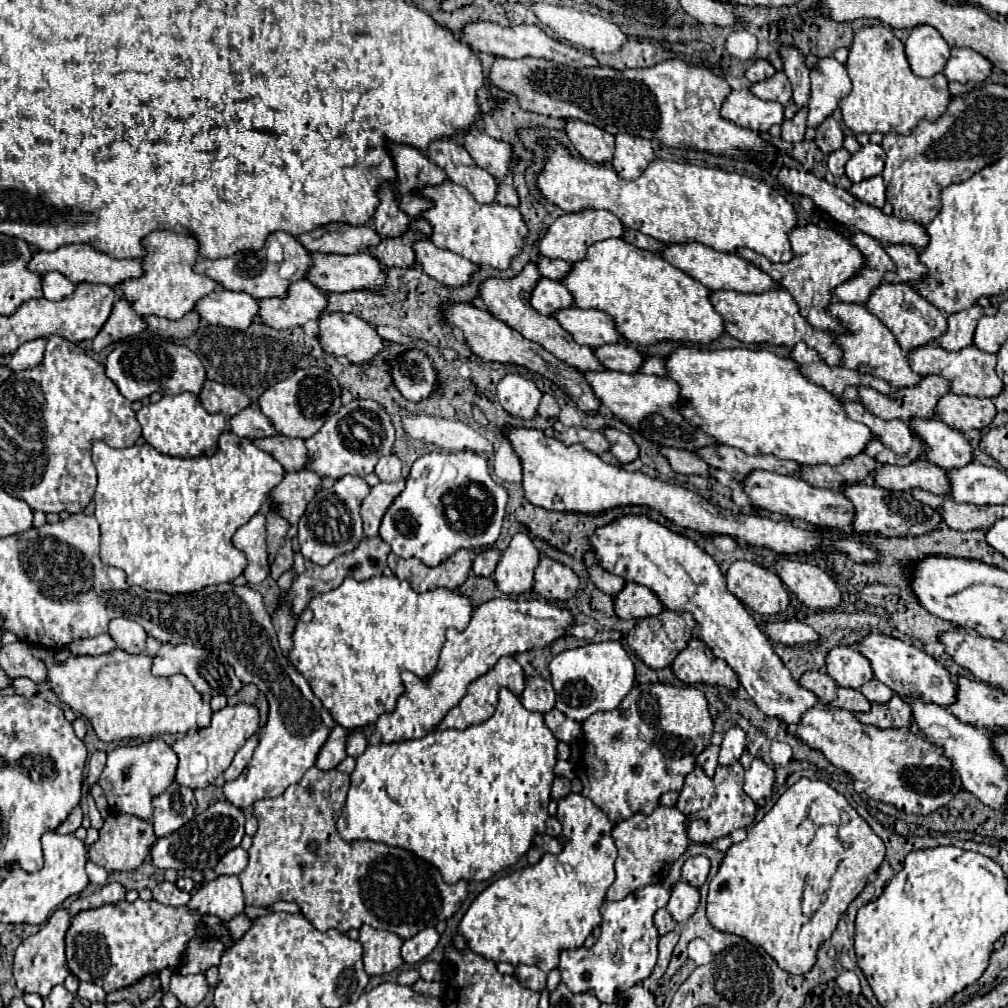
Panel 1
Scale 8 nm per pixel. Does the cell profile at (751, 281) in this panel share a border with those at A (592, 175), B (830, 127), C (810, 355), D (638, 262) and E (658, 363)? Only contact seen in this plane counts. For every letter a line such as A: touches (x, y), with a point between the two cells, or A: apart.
A: touches (705, 245)
B: apart
C: apart
D: touches (685, 272)
E: apart

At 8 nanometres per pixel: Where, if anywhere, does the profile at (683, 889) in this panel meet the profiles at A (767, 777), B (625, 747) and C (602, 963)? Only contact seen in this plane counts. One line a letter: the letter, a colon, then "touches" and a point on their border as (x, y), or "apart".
A: apart
B: apart
C: touches (669, 899)

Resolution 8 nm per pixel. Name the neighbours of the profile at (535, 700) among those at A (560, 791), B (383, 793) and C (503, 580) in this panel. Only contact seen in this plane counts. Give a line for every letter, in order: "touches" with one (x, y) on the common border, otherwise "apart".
A: apart
B: touches (529, 709)
C: apart

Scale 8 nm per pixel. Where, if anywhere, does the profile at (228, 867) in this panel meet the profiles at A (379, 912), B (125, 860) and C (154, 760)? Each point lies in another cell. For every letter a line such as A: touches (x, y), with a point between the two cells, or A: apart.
A: touches (247, 863)
B: apart
C: apart

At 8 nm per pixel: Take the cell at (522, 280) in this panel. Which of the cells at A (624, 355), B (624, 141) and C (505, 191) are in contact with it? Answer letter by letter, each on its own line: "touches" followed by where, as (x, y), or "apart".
A: touches (598, 359)
B: apart
C: apart

